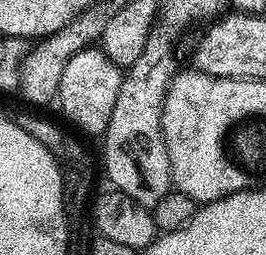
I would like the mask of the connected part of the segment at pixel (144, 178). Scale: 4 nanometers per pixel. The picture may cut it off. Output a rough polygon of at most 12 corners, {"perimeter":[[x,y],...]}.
{"perimeter":[[151,33],[125,68],[102,143],[117,190],[153,209],[172,189],[162,110],[176,74]]}

